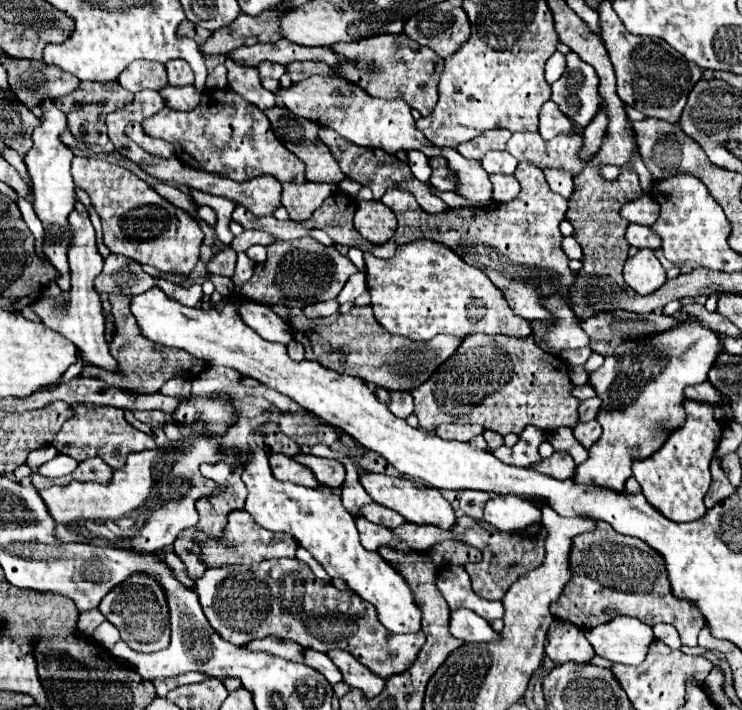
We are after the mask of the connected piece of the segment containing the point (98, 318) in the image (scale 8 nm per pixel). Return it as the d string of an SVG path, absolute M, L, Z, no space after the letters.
M72 211L68 215L68 225L72 231L72 243L70 243L70 251L68 251L68 263L70 263L70 277L72 277L72 287L70 287L70 295L66 295L66 303L62 311L56 311L58 307L62 307L58 303L58 299L50 299L46 297L38 297L36 303L32 305L32 311L40 317L40 321L44 325L48 325L52 331L64 335L66 339L70 339L80 355L84 365L94 365L106 371L118 371L118 363L116 359L110 355L108 351L108 343L104 339L104 315L102 315L102 303L100 303L100 295L94 289L94 279L102 273L102 265L104 259L98 253L98 245L96 245L96 233L92 227L92 221L88 217L88 211Z

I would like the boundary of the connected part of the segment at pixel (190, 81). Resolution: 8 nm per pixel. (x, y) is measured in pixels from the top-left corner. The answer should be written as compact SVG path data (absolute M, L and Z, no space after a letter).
M174 59L166 63L168 71L168 83L174 87L184 87L184 85L194 85L194 71L190 65L182 59Z

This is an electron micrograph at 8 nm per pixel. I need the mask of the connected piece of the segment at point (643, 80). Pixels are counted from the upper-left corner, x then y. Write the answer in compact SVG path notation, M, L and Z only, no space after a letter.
M604 1L598 13L600 13L600 37L616 69L620 99L626 105L642 111L646 117L678 123L680 111L684 109L688 99L686 95L690 93L694 83L700 81L702 69L696 67L696 63L686 61L680 53L672 51L668 43L664 43L662 39L636 37L624 31L624 25L620 23L620 19L616 19L610 1Z

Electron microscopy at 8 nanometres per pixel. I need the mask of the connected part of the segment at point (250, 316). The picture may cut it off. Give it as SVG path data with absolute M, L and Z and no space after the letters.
M246 301L240 307L240 317L262 339L268 339L268 341L274 341L274 343L284 343L284 345L288 345L292 341L292 335L290 335L286 323L278 315L274 315L268 305L264 307L262 303L256 303L256 301L248 303Z

